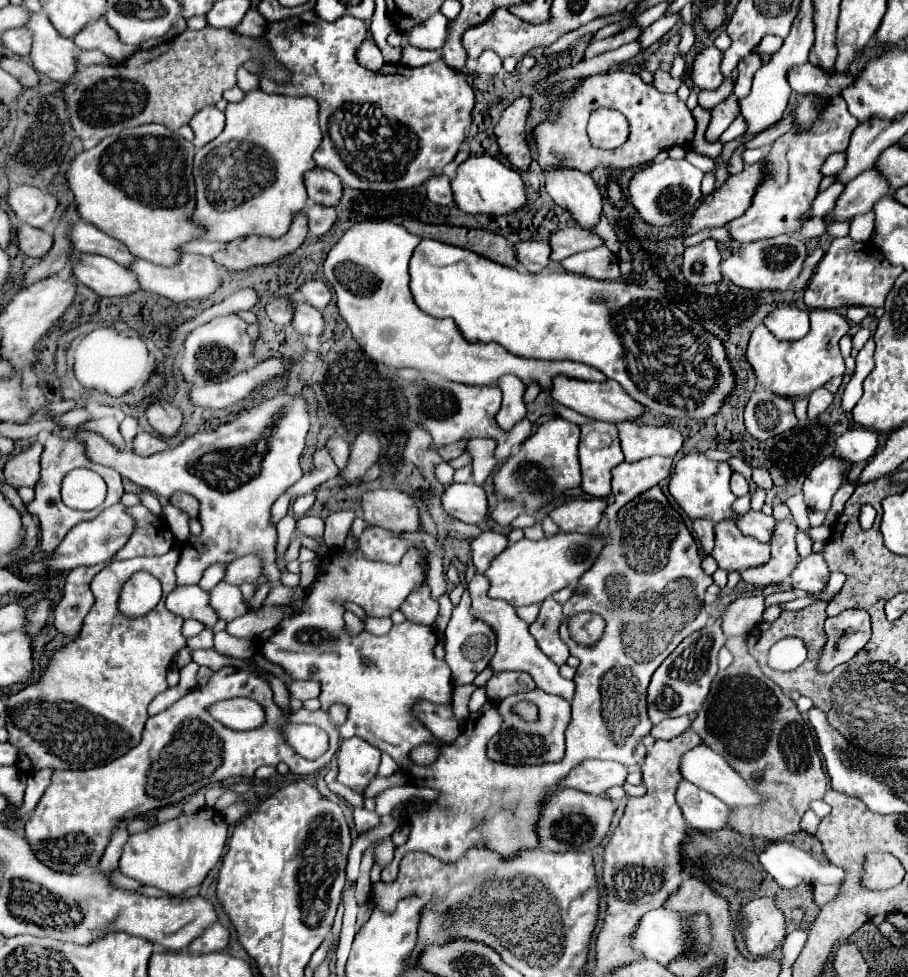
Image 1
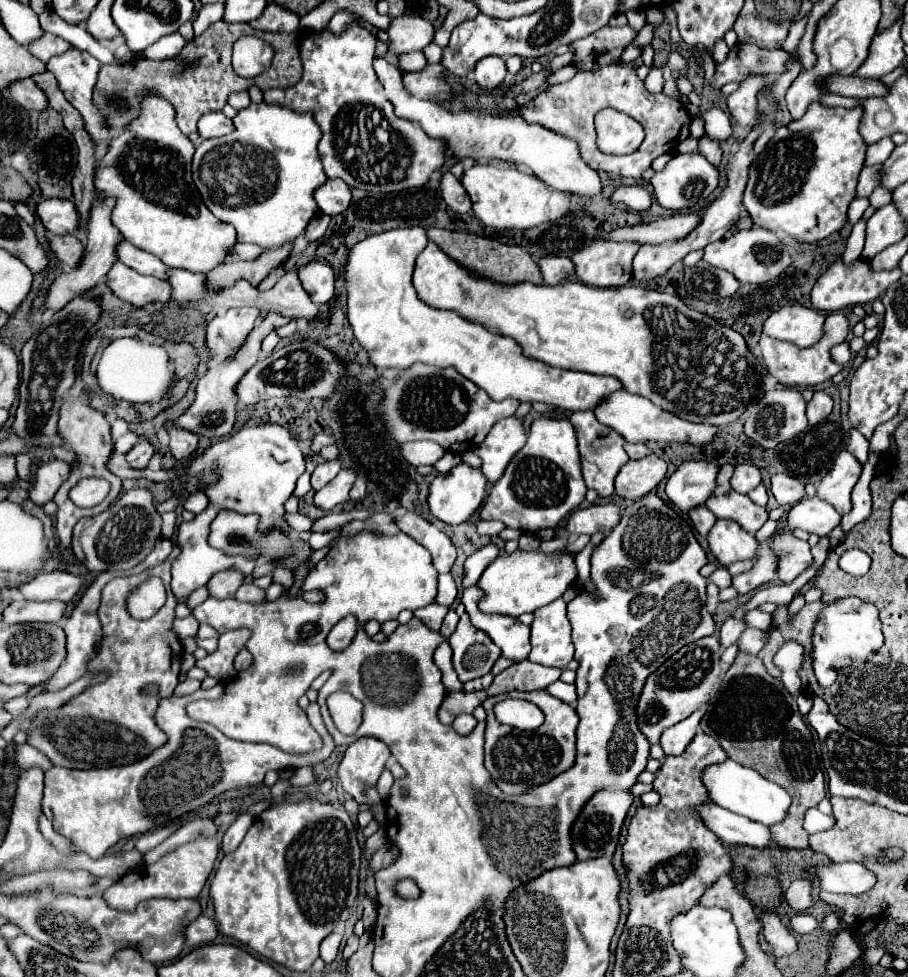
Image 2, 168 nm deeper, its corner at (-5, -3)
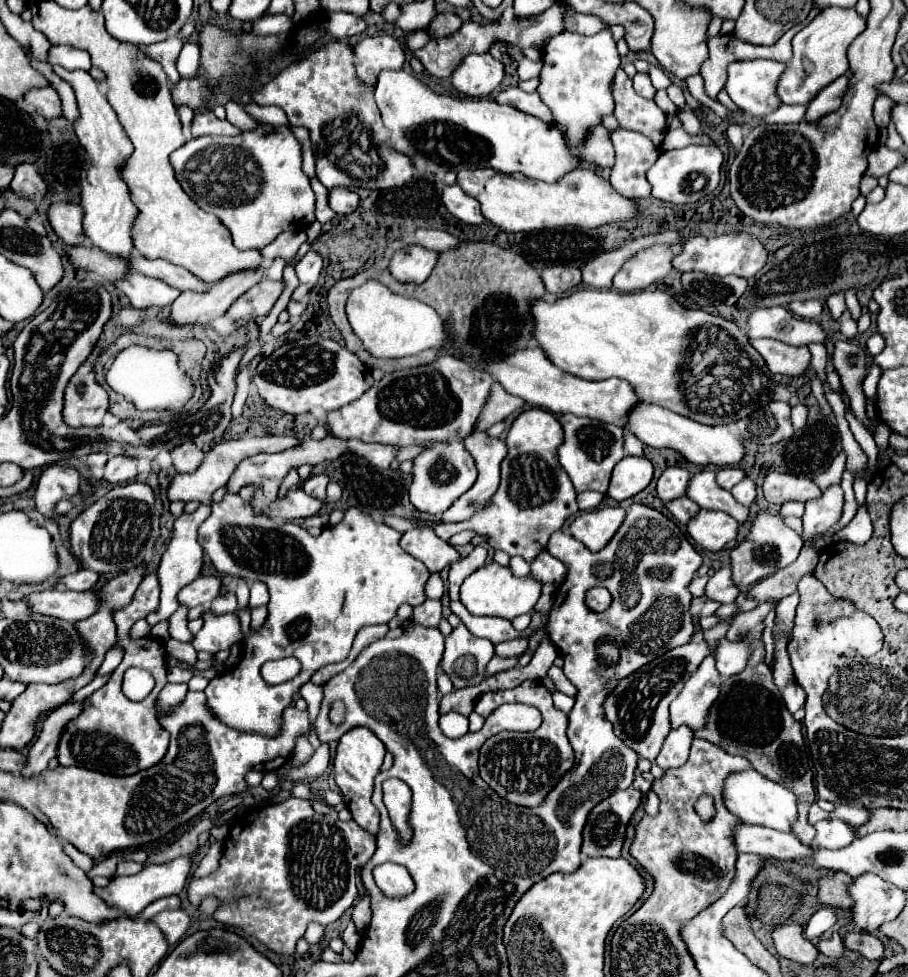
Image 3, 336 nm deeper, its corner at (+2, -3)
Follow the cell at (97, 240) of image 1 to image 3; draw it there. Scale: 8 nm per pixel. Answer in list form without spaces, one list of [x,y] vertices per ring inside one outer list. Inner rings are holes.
[[[132,257],[130,263],[132,263],[134,271],[140,271],[142,275],[148,275],[154,279],[160,279],[180,291],[198,291],[200,293],[200,291],[210,289],[210,283],[204,283],[198,277],[194,277],[190,271],[186,271],[178,265],[170,265],[162,259],[150,261],[150,259],[142,259],[142,257]]]

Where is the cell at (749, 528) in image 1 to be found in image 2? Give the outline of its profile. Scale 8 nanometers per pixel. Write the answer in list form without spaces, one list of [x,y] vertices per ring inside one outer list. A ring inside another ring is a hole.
[[[731,463],[721,465],[721,471],[717,475],[717,483],[719,483],[717,491],[715,491],[713,499],[709,499],[707,507],[715,513],[715,517],[733,519],[735,523],[741,523],[741,527],[747,533],[755,535],[769,519],[767,509],[755,505],[747,495],[741,495],[731,489],[729,479],[733,475],[733,469],[735,469],[735,465],[731,465]]]

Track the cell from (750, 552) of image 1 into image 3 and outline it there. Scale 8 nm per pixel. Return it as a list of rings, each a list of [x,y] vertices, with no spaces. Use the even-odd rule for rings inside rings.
[[[700,509],[688,521],[690,537],[708,551],[720,551],[728,541],[736,539],[738,521],[722,511],[708,511]]]

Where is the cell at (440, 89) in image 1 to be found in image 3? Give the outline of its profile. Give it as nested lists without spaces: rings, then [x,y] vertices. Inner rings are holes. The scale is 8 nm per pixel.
[[[330,43],[322,49],[308,53],[298,63],[286,67],[278,77],[274,77],[260,91],[252,93],[254,103],[258,105],[278,105],[286,111],[290,125],[306,127],[310,131],[310,139],[316,151],[316,177],[326,189],[334,187],[368,187],[368,189],[390,189],[402,187],[410,181],[414,167],[410,167],[410,159],[406,155],[398,155],[390,147],[390,135],[382,127],[380,111],[372,99],[372,91],[366,87],[356,87],[358,79],[354,79],[354,63],[350,45]]]

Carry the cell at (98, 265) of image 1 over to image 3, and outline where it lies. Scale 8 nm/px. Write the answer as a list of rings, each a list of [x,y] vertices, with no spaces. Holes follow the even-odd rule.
[[[130,271],[126,279],[116,281],[116,287],[124,291],[136,309],[146,309],[146,307],[168,307],[174,303],[174,299],[180,295],[178,289],[146,277],[138,271]]]

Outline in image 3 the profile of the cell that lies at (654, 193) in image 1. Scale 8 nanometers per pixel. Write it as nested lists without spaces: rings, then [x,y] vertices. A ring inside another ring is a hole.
[[[690,145],[684,149],[664,151],[658,161],[648,169],[648,181],[652,185],[652,197],[670,201],[670,203],[696,203],[708,193],[712,193],[720,183],[720,167],[722,167],[722,151],[716,145],[700,147]]]

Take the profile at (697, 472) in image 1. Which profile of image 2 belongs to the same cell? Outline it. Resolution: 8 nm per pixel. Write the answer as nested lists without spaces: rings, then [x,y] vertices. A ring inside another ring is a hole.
[[[685,461],[667,479],[667,497],[683,511],[691,511],[705,505],[707,499],[717,489],[719,465],[709,461]]]

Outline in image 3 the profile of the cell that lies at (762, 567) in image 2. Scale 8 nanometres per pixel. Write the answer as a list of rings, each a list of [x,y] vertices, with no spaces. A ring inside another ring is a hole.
[[[722,567],[722,569],[718,569],[718,571],[710,577],[704,595],[706,595],[708,599],[712,599],[712,601],[722,603],[722,605],[734,603],[734,599],[738,597],[738,589],[734,587],[730,567]]]

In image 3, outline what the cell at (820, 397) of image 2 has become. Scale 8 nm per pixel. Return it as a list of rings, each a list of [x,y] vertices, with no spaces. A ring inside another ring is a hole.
[[[798,403],[796,407],[792,407],[792,425],[796,431],[804,429],[806,417],[808,417],[808,409],[802,403]]]

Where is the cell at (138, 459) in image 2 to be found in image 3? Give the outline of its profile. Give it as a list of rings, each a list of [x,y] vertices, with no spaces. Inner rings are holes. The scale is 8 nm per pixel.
[[[112,457],[108,459],[106,467],[104,467],[104,481],[108,483],[124,483],[124,481],[130,481],[136,477],[136,459],[126,459],[126,457]]]

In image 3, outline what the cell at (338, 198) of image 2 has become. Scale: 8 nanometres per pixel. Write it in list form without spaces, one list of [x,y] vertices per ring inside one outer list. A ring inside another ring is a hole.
[[[336,187],[336,189],[330,191],[330,199],[328,199],[328,201],[330,201],[330,207],[332,207],[338,215],[348,215],[348,213],[356,211],[358,205],[360,205],[358,193],[348,191],[348,189],[340,189],[340,187]]]

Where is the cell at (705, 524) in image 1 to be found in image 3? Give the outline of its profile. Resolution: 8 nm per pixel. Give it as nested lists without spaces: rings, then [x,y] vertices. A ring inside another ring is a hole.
[[[682,495],[682,497],[678,497],[678,499],[672,499],[672,501],[664,503],[664,505],[666,505],[666,509],[668,509],[680,523],[688,523],[688,521],[694,517],[694,511],[700,509],[700,507],[698,507],[692,499],[688,499],[686,495]]]

